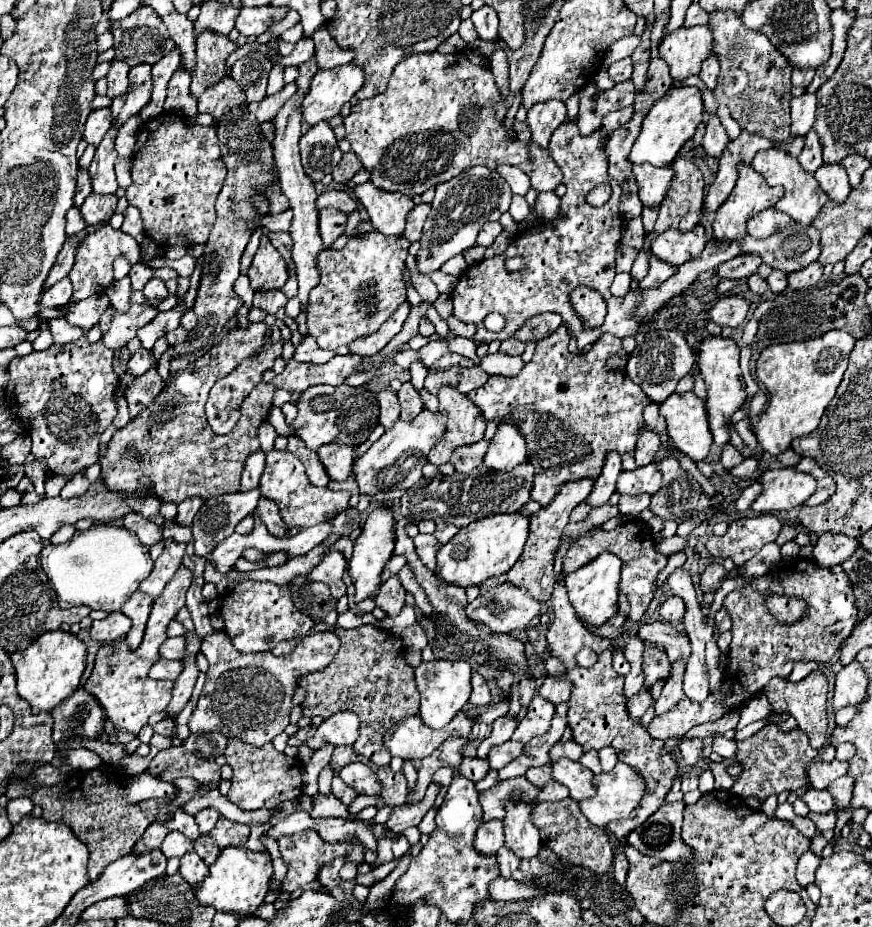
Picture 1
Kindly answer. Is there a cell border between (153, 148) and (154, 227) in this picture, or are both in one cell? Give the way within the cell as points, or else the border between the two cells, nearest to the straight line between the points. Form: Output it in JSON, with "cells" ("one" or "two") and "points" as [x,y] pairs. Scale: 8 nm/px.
{"cells":"one","points":[[155,177],[145,206]]}

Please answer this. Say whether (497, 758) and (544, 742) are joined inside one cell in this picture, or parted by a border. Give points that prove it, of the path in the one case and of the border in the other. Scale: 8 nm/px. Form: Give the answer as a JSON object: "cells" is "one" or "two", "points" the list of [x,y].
{"cells":"two","points":[[498,771],[501,771],[509,762],[518,758],[521,752],[523,752],[524,745]]}

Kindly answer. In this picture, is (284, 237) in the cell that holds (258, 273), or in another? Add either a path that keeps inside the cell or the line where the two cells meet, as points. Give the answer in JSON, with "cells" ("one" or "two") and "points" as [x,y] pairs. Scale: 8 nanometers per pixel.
{"cells":"two","points":[[268,236],[269,240],[271,241],[271,244],[273,244],[273,246],[277,249],[277,252],[282,256],[282,261],[285,261],[288,265]]}

